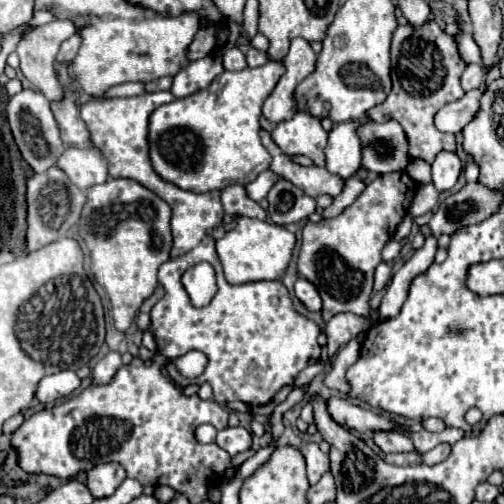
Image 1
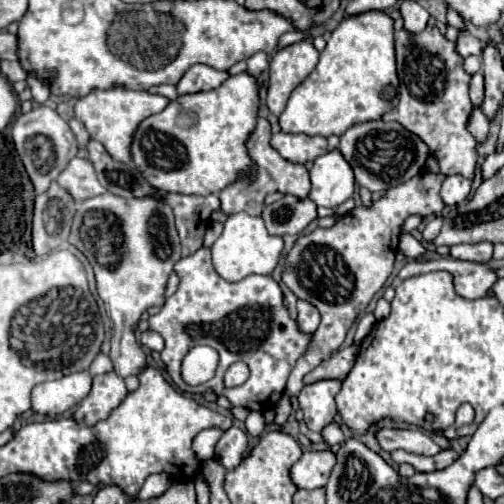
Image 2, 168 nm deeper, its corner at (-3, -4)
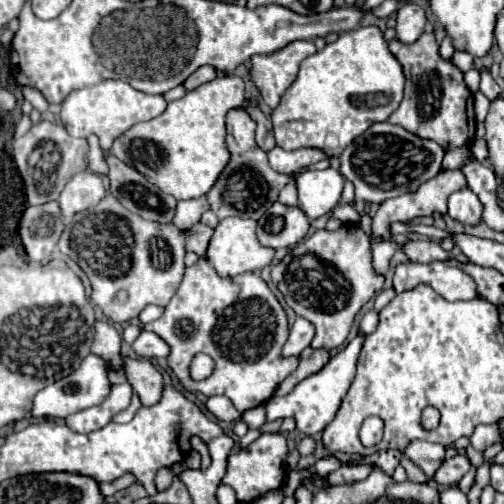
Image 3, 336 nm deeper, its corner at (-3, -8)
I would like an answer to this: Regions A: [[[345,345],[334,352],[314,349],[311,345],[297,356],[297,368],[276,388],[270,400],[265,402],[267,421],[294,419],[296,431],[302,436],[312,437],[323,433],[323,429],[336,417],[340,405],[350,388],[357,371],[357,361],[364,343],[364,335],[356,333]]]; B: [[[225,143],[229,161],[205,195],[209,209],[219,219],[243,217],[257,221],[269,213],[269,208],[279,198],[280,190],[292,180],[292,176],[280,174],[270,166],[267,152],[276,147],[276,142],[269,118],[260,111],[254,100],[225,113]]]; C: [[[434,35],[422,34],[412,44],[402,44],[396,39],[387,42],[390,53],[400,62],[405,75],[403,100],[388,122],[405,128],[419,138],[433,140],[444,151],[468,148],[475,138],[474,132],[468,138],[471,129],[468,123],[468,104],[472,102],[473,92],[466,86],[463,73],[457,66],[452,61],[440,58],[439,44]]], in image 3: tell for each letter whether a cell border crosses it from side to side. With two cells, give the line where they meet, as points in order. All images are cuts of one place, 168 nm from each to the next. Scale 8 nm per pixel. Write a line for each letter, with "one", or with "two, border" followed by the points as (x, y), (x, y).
A: two, border (332, 352), (327, 362), (318, 371), (304, 377), (287, 394), (281, 396), (272, 395)
B: two, border (245, 105), (244, 107), (256, 123), (256, 130), (254, 132), (255, 143), (266, 152)
C: one

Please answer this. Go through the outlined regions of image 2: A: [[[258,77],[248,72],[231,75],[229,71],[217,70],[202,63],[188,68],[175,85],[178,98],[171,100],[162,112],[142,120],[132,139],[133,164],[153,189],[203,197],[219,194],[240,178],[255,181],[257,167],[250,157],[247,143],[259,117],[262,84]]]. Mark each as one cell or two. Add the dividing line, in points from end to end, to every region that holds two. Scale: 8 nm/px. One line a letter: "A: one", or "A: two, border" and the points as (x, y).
A: two, border (231, 75), (212, 89), (179, 95)

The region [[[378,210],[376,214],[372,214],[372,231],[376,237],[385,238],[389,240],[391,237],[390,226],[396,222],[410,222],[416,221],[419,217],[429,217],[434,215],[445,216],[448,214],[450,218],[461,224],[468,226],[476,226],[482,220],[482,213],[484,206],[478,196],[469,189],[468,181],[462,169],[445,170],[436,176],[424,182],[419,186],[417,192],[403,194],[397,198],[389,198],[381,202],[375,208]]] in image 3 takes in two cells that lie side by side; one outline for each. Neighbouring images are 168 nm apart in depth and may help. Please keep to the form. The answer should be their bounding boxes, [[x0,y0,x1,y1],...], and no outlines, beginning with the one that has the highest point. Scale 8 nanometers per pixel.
[[372,169,469,240],[448,188,484,226]]

